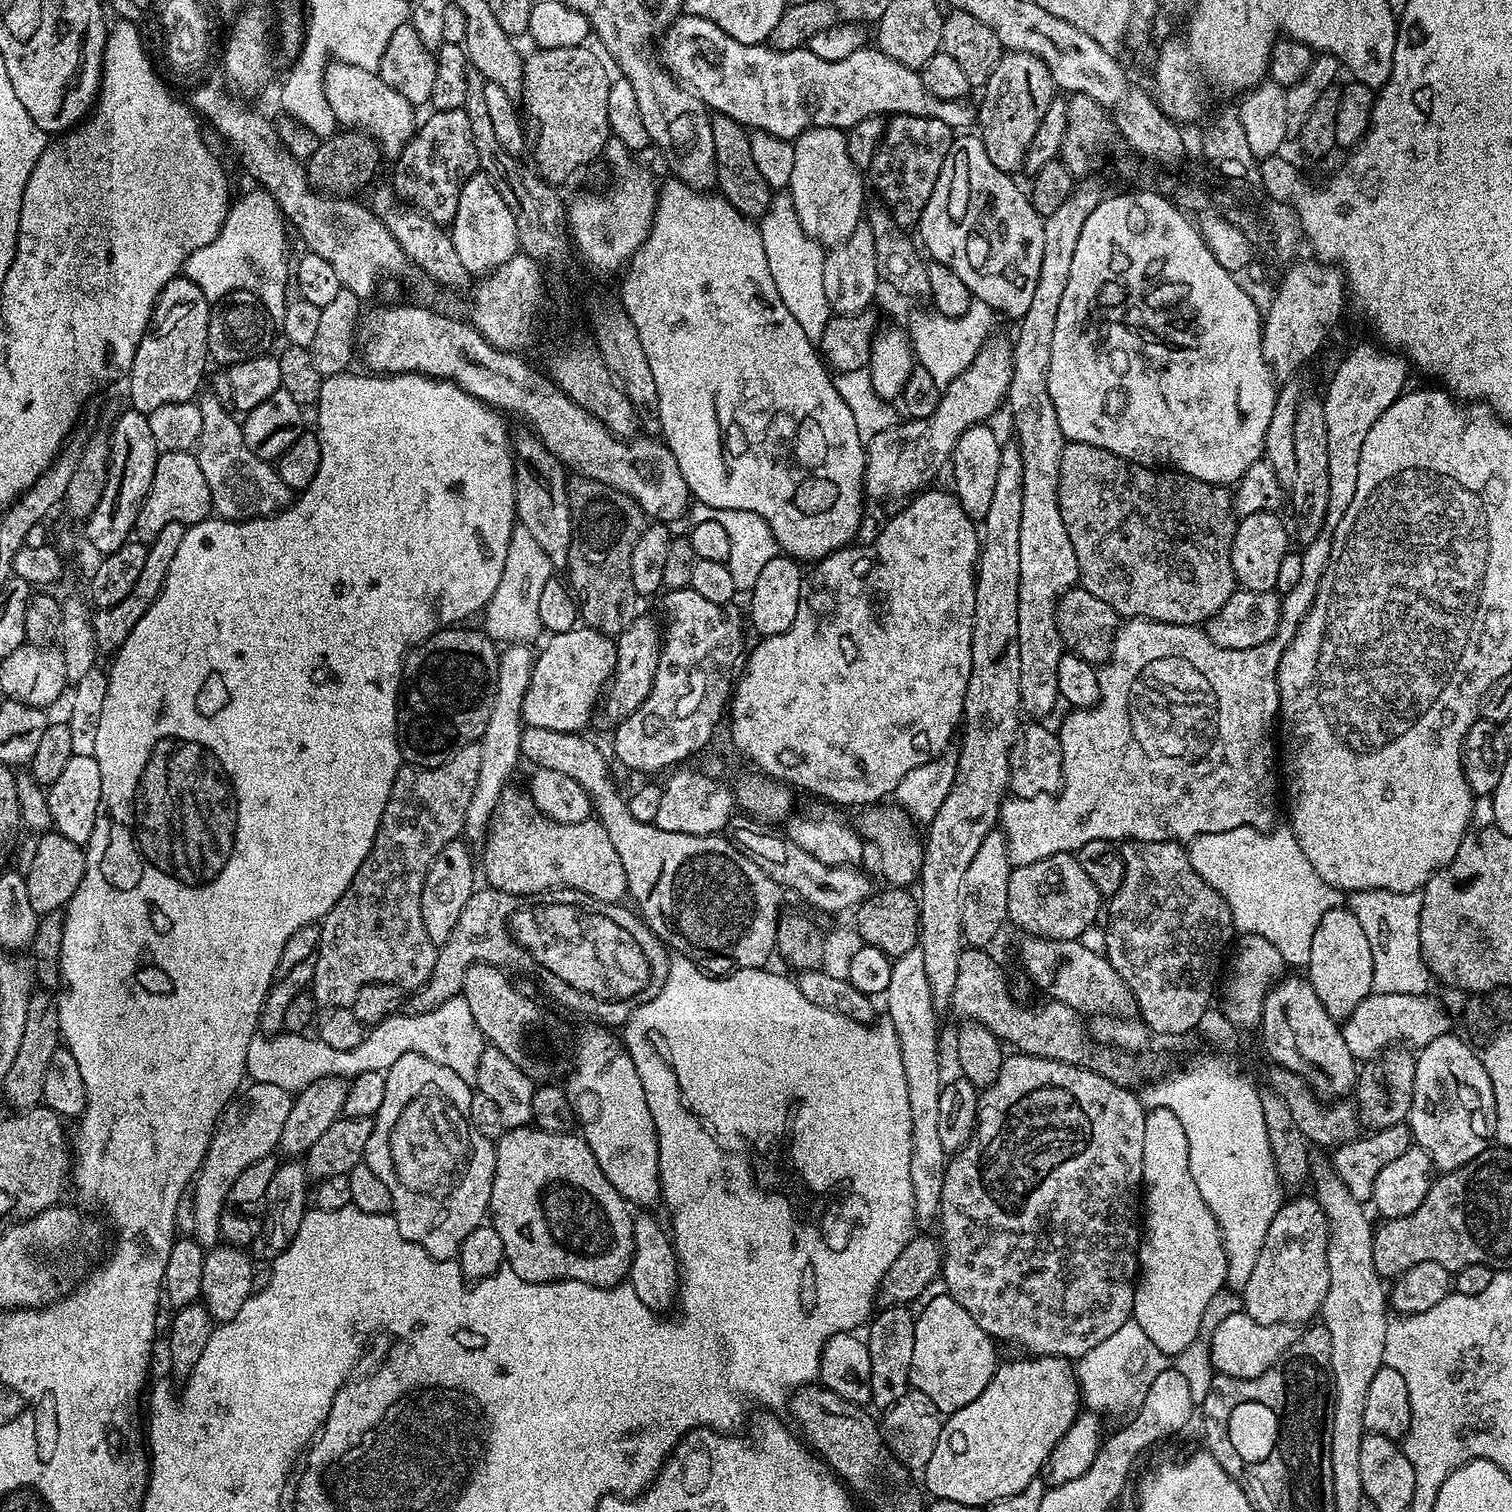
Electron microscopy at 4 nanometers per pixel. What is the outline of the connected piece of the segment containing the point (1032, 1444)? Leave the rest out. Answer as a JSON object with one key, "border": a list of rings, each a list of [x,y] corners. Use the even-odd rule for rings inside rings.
{"border":[[[1032,1356],[1024,1359],[1028,1360],[1014,1360],[1010,1364],[1001,1363],[995,1374],[990,1378],[986,1390],[982,1390],[982,1394],[978,1394],[978,1398],[974,1398],[974,1402],[970,1402],[970,1406],[962,1406],[962,1410],[951,1413],[943,1421],[941,1436],[938,1438],[937,1445],[934,1446],[928,1464],[925,1465],[922,1471],[924,1484],[928,1487],[929,1493],[927,1492],[927,1495],[929,1497],[938,1500],[949,1500],[950,1502],[962,1502],[963,1504],[991,1506],[996,1500],[1006,1498],[1010,1494],[1018,1494],[1018,1490],[1022,1490],[1022,1486],[1026,1486],[1030,1481],[1039,1477],[1040,1467],[1046,1462],[1050,1450],[1054,1450],[1058,1438],[1062,1438],[1062,1434],[1066,1434],[1066,1430],[1070,1430],[1070,1426],[1080,1415],[1082,1411],[1081,1393],[1077,1387],[1077,1377],[1073,1365],[1065,1360],[1063,1356]]]}

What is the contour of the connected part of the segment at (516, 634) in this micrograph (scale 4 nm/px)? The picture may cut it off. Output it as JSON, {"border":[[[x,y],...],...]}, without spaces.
{"border":[[[517,526],[512,531],[506,566],[502,570],[502,582],[498,582],[498,590],[494,590],[487,608],[482,613],[482,628],[489,638],[497,642],[532,642],[536,635],[541,635],[538,600],[542,598],[546,582],[553,579],[553,576],[553,566],[546,558],[542,546],[534,542],[534,534],[530,534],[530,530],[522,526]]]}

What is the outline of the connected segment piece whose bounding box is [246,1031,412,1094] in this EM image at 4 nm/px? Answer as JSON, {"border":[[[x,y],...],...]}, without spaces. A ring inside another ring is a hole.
{"border":[[[286,1031],[272,1036],[256,1033],[247,1047],[247,1075],[253,1081],[281,1086],[294,1094],[326,1076],[351,1080],[368,1070],[386,1072],[394,1062],[408,1054],[408,1048],[412,1048],[412,1040],[369,1040],[365,1036],[356,1048],[337,1050],[319,1038],[310,1037],[303,1033]]]}

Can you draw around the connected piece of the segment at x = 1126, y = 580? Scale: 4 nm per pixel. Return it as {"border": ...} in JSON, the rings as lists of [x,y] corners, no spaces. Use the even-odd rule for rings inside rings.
{"border":[[[1068,442],[1062,450],[1062,462],[1058,470],[1058,506],[1062,510],[1062,522],[1066,522],[1070,546],[1074,546],[1074,554],[1078,554],[1079,587],[1094,594],[1094,598],[1102,598],[1102,602],[1106,602],[1106,606],[1110,606],[1121,618],[1200,626],[1211,616],[1218,614],[1218,610],[1222,610],[1222,606],[1226,606],[1226,602],[1238,590],[1234,566],[1230,566],[1230,550],[1238,517],[1234,511],[1233,493],[1227,487],[1195,480],[1193,476],[1188,476],[1184,472],[1157,470],[1152,466],[1131,464],[1129,460],[1110,454],[1110,450],[1102,450],[1086,442]]]}

